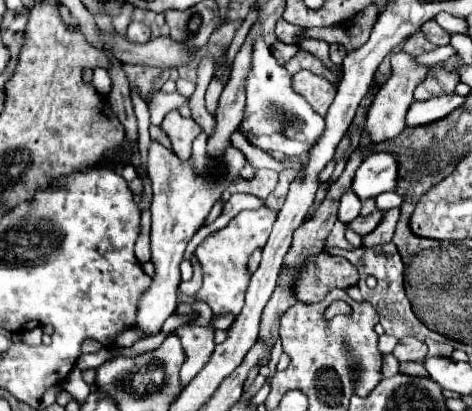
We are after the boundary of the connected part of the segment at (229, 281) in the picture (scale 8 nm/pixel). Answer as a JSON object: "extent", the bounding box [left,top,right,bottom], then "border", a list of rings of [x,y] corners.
{"extent":[194,207,277,314],"border":[[[270,207],[258,210],[242,210],[236,218],[230,220],[230,224],[214,234],[210,234],[198,248],[196,258],[202,266],[202,288],[194,294],[194,300],[206,302],[214,314],[236,314],[244,306],[244,294],[250,282],[248,274],[248,258],[254,250],[262,248],[270,236],[272,224],[276,220],[277,211]]]}

